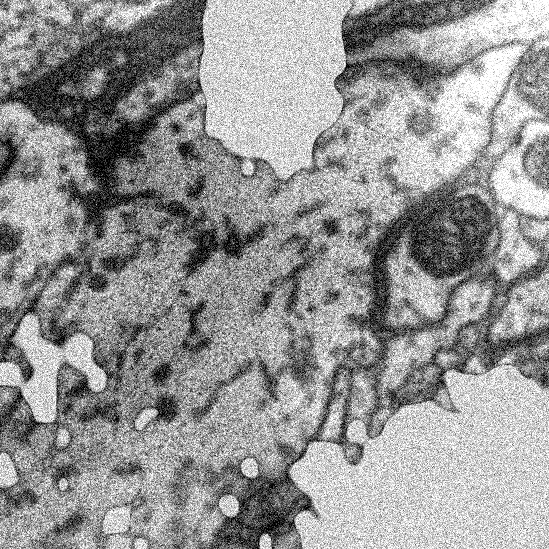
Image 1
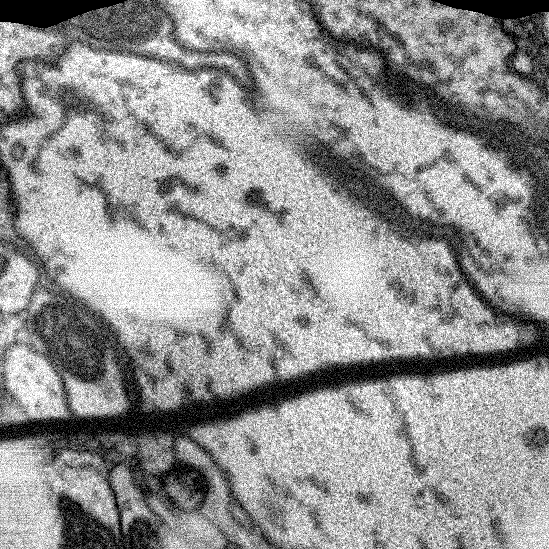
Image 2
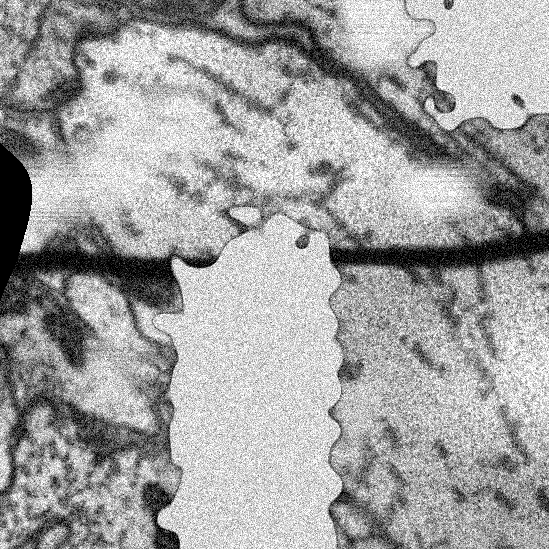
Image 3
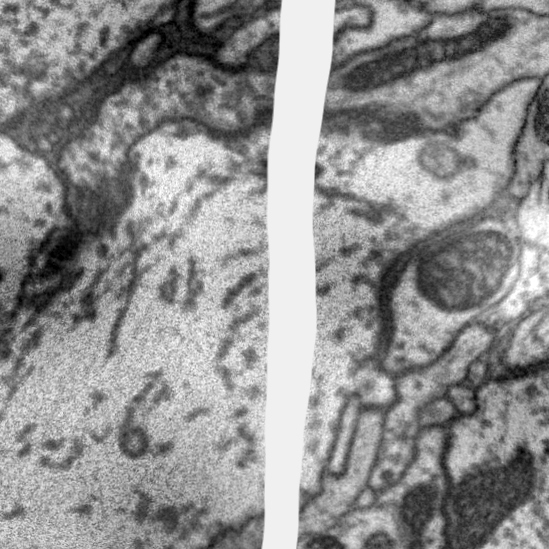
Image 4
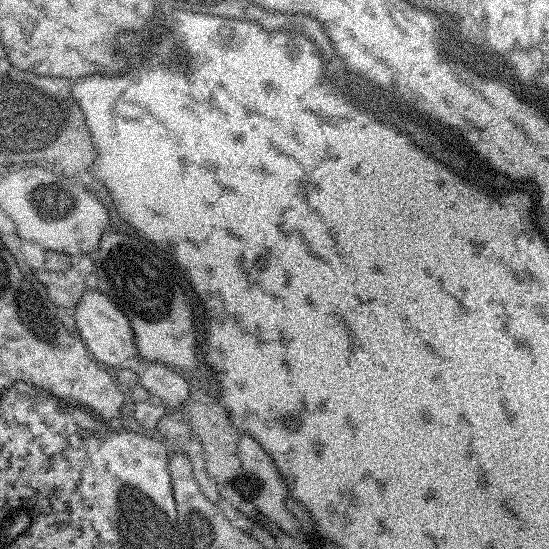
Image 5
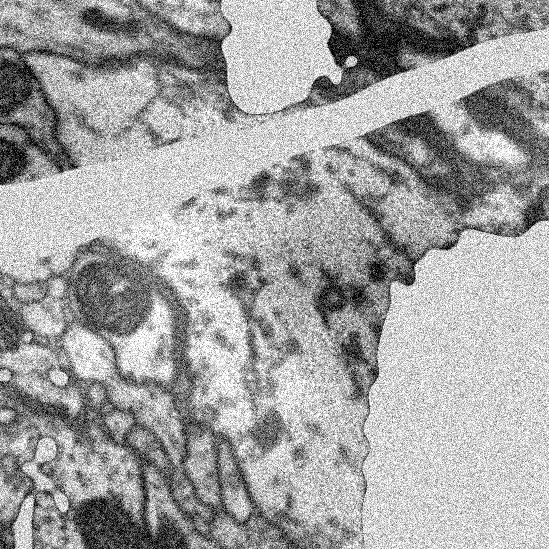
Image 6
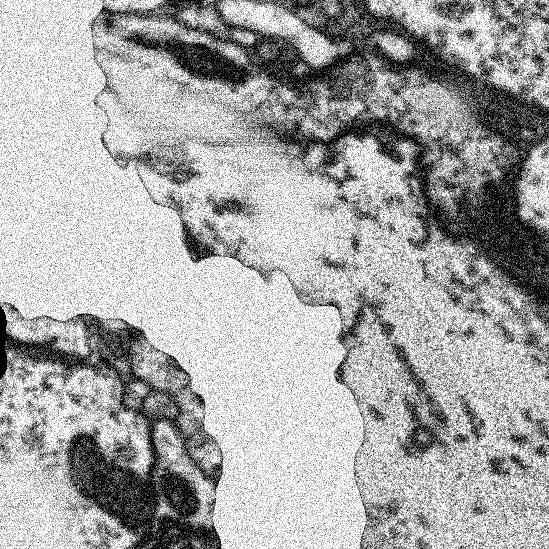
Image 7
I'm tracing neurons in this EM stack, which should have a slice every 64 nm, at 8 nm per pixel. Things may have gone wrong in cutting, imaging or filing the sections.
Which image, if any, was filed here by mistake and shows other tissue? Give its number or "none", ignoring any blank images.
none

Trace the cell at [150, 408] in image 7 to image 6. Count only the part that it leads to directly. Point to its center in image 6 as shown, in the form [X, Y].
[143, 442]

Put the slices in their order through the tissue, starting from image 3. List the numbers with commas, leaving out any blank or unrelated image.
3, 2, 5, 6, 1, 4, 7

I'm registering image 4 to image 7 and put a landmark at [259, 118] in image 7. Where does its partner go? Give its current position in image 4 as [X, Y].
[336, 124]

